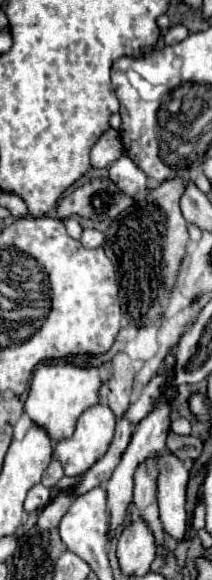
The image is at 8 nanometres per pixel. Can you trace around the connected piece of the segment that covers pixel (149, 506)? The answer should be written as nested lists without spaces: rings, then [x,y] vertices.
[[[146,459],[142,461],[138,467],[136,467],[136,473],[134,473],[134,507],[136,507],[136,513],[146,519],[146,523],[150,523],[150,529],[154,531],[154,537],[156,537],[156,543],[162,545],[162,525],[158,523],[158,505],[156,505],[156,463],[154,459]]]

